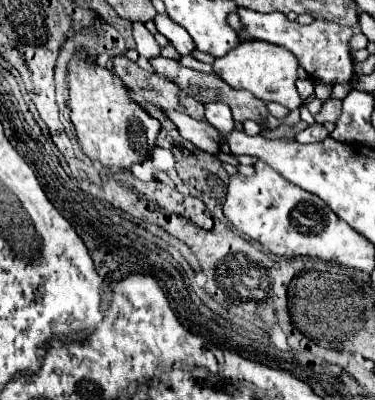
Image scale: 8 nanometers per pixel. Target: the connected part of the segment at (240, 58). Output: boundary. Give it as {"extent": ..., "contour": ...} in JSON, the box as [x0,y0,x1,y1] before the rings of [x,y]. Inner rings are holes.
{"extent":[212,41,302,111],"contour":[[[242,41],[240,47],[232,49],[228,55],[216,59],[212,63],[214,73],[220,75],[232,89],[246,89],[254,97],[270,103],[276,101],[290,111],[298,109],[302,105],[302,99],[296,91],[296,69],[298,69],[298,59],[290,53],[284,51],[284,47],[276,47],[264,41]]]}

